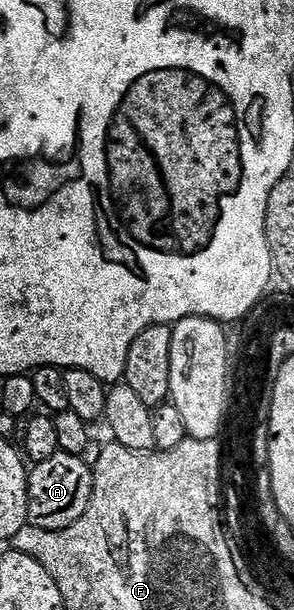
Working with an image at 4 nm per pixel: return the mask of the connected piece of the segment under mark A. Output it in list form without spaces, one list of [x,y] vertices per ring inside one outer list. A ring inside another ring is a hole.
[[[62,452],[51,456],[51,460],[36,463],[28,471],[29,479],[29,516],[28,525],[44,530],[66,530],[83,512],[92,496],[93,472],[90,463],[84,457]]]

